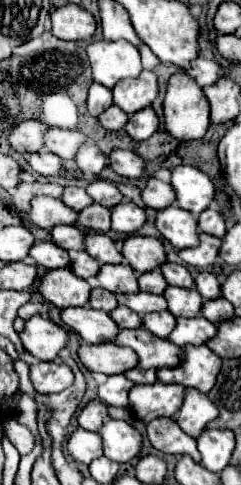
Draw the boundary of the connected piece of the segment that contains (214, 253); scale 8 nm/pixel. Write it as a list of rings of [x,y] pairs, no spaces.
[[[200,234],[200,244],[196,248],[184,248],[184,250],[178,250],[178,256],[190,264],[190,266],[196,266],[196,268],[208,268],[216,262],[218,258],[218,252],[220,252],[220,246],[222,246],[222,240],[216,238],[216,236],[210,236],[210,234]]]

